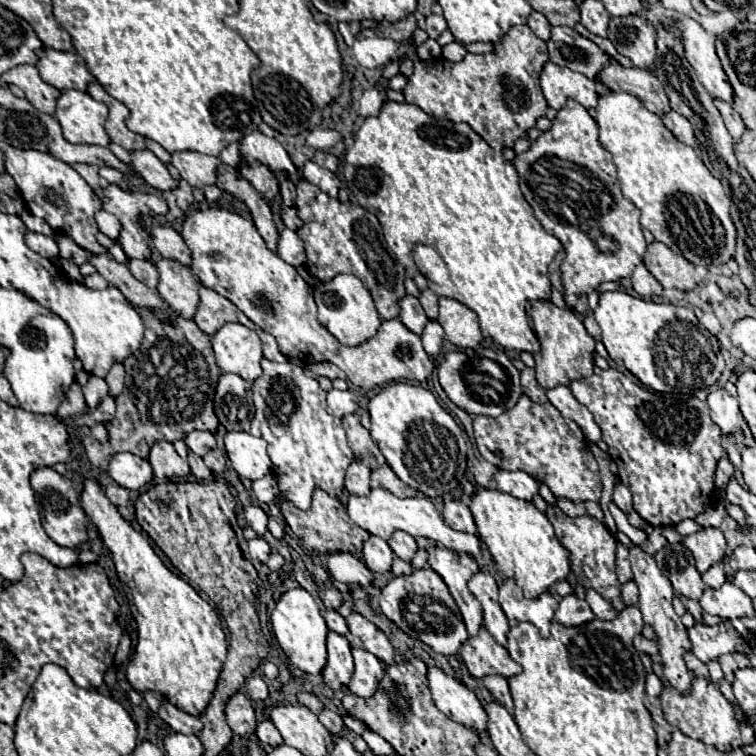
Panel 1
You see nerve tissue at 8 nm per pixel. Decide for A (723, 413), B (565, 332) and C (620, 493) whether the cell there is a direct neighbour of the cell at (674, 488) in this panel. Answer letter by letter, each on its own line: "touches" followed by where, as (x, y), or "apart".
A: touches (712, 419)
B: touches (583, 377)
C: touches (629, 491)

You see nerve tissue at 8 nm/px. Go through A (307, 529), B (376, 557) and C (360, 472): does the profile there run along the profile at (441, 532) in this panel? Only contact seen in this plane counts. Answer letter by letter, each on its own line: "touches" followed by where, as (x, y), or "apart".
A: touches (352, 522)
B: touches (378, 537)
C: touches (360, 495)

